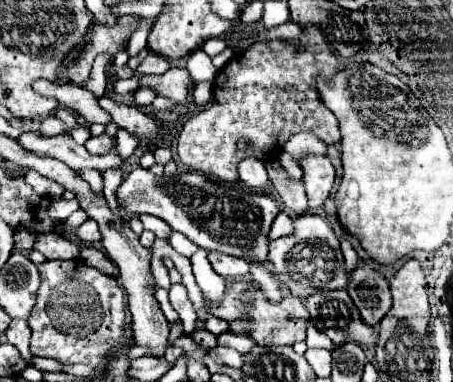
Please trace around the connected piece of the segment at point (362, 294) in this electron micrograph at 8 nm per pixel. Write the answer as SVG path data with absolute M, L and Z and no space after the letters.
M359 263L353 269L349 275L347 293L367 325L377 325L391 309L389 281L367 263Z

